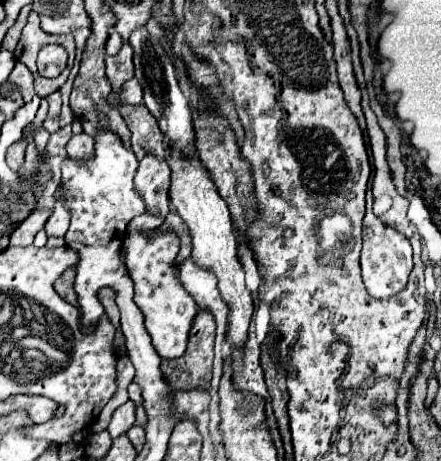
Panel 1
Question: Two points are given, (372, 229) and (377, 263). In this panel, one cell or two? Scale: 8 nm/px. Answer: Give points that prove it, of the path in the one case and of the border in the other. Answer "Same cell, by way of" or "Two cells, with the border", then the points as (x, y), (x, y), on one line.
Same cell, by way of (372, 245)

